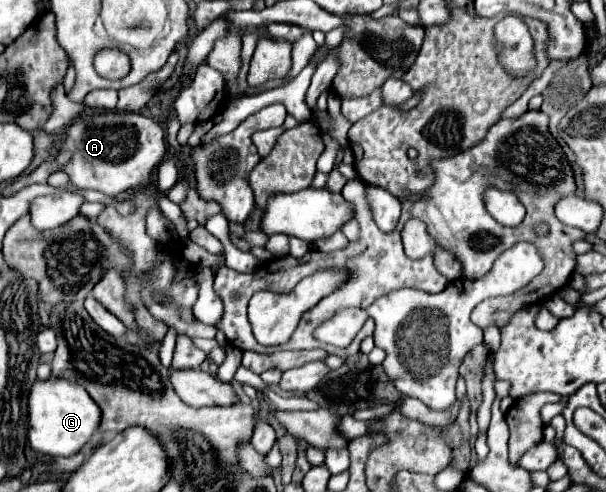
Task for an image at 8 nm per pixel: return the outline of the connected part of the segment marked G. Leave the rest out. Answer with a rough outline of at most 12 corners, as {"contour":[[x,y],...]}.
{"contour":[[36,380],[28,400],[32,450],[72,456],[98,430],[82,386]]}

